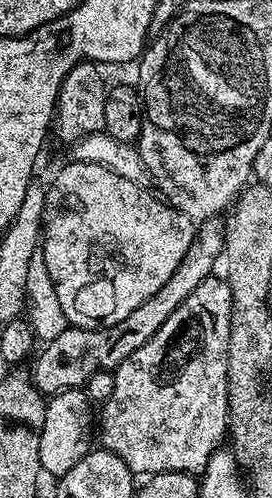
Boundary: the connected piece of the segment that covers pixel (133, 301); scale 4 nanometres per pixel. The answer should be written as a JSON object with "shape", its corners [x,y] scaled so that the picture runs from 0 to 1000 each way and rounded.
{"shape":[[[268,323],[250,329],[213,343],[195,373],[184,369],[165,382],[165,442],[158,446],[158,482],[147,492],[173,528],[173,550],[188,556],[217,612],[257,655],[290,661],[408,657],[423,649],[467,641],[467,633],[482,633],[482,624],[496,624],[496,616],[511,616],[511,608],[540,608],[540,600],[555,600],[555,592],[570,592],[570,584],[585,584],[585,576],[599,576],[614,568],[614,560],[629,560],[629,552],[643,552],[658,528],[673,528],[673,520],[702,496],[717,474],[717,452],[688,432],[662,428],[588,394],[559,396],[533,371],[482,367],[482,359],[452,359],[452,351],[423,351],[423,343],[393,343],[393,335],[364,335],[349,327]]]}

